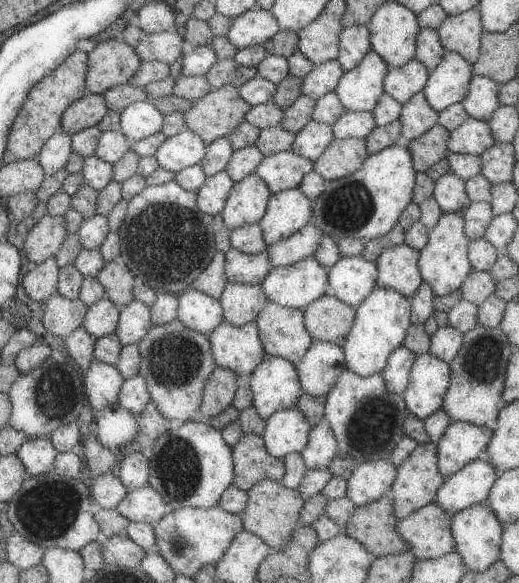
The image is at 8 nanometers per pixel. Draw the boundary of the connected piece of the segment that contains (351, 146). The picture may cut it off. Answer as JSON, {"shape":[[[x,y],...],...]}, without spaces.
{"shape":[[[365,138],[333,139],[313,161],[311,170],[325,181],[332,181],[358,170],[368,156]]]}

